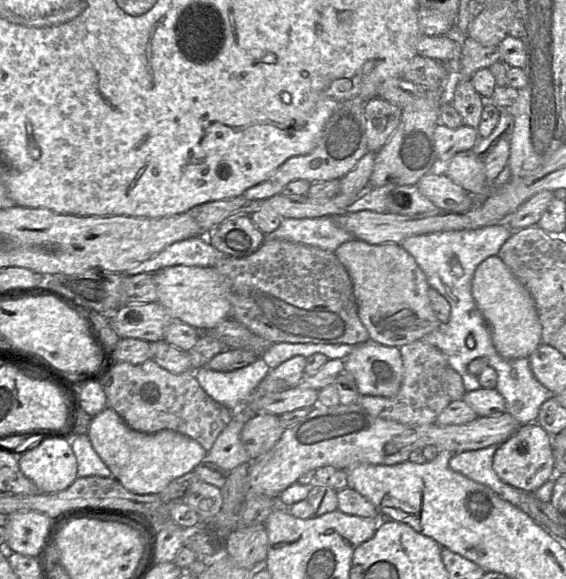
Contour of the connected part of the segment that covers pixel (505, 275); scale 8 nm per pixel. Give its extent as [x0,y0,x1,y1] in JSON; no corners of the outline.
[471,256,542,359]

